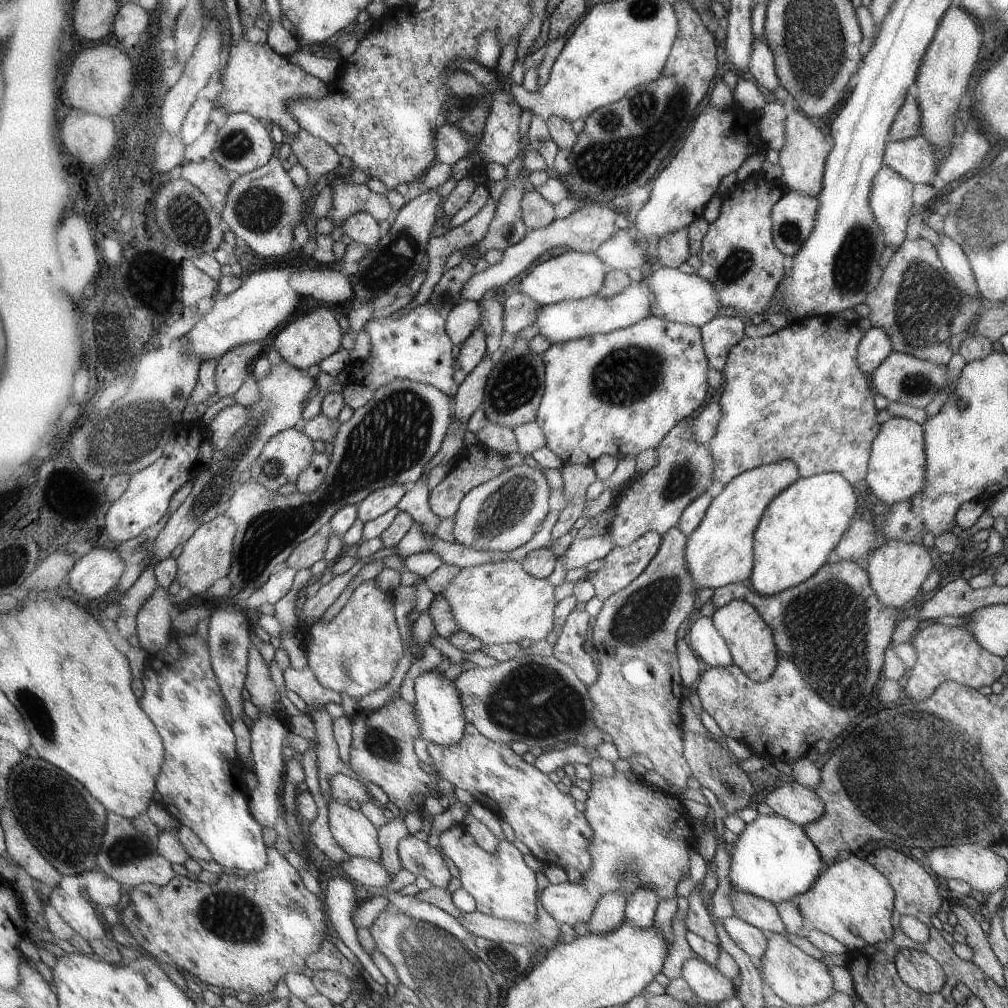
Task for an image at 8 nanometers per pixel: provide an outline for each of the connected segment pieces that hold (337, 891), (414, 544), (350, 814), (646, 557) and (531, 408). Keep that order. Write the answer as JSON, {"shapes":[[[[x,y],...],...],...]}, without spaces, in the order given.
{"shapes":[[[[339,876],[327,882],[327,890],[325,890],[325,900],[327,900],[327,908],[329,908],[329,924],[333,928],[335,938],[341,938],[341,942],[357,956],[357,960],[361,962],[363,970],[379,984],[387,988],[387,980],[385,976],[377,970],[373,958],[363,950],[363,946],[357,940],[357,928],[353,924],[351,912],[357,910],[355,904],[359,902],[359,896],[355,896],[355,890],[359,886],[349,880],[347,876]]],[[[551,510],[551,514],[543,520],[543,528],[535,534],[535,538],[529,542],[529,544],[525,544],[523,548],[519,548],[519,550],[515,550],[515,552],[479,552],[479,550],[473,550],[473,548],[469,548],[469,546],[463,546],[463,544],[451,544],[451,542],[443,542],[443,540],[439,540],[439,538],[435,538],[433,534],[429,534],[425,528],[423,528],[423,524],[419,524],[419,522],[415,522],[413,524],[413,528],[407,532],[407,536],[399,542],[399,546],[395,548],[395,552],[401,556],[401,558],[407,558],[407,556],[417,556],[419,552],[431,552],[431,554],[439,554],[439,556],[443,556],[443,560],[445,560],[445,564],[451,564],[451,566],[459,566],[461,570],[465,570],[465,568],[477,568],[477,566],[487,566],[487,564],[501,564],[501,562],[509,562],[509,560],[515,560],[515,562],[523,562],[525,558],[527,558],[527,554],[531,554],[531,552],[535,552],[535,550],[541,550],[541,548],[551,548],[551,542],[553,542],[553,530],[555,530],[555,524],[559,522],[559,518],[561,518],[561,512],[557,512],[557,510]]],[[[329,802],[331,806],[331,832],[351,858],[383,860],[381,828],[373,824],[361,810],[353,810],[347,802]]],[[[647,532],[627,548],[619,546],[611,548],[603,558],[601,568],[591,578],[595,596],[601,602],[605,602],[611,594],[619,592],[621,588],[627,588],[627,584],[635,580],[649,566],[659,546],[661,546],[661,534]]],[[[531,336],[519,338],[513,348],[505,352],[505,356],[499,360],[489,376],[483,410],[487,420],[491,422],[519,428],[535,422],[539,416],[539,408],[547,394],[547,362],[543,354],[537,354],[529,348],[529,340]]]]}

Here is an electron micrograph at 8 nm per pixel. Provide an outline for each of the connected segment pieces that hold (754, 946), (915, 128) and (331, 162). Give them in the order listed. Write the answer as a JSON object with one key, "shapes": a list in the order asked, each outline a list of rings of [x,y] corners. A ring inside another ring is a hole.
{"shapes":[[[[733,916],[733,918],[725,918],[723,926],[727,930],[727,934],[731,936],[731,940],[747,954],[751,956],[755,962],[759,962],[765,952],[767,952],[767,934],[747,922],[743,922],[741,918]]],[[[907,96],[907,102],[897,112],[891,130],[889,130],[889,142],[901,142],[911,140],[913,136],[921,134],[921,108],[915,96]]],[[[301,130],[297,134],[297,138],[291,144],[291,152],[299,158],[299,164],[303,164],[309,170],[313,182],[317,178],[327,180],[331,170],[335,170],[341,164],[339,150],[325,138],[317,138],[307,130]]]]}

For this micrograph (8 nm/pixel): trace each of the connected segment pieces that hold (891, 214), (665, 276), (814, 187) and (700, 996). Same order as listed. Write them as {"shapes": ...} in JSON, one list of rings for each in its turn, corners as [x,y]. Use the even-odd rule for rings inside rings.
{"shapes":[[[[887,166],[881,168],[873,180],[869,204],[891,252],[903,244],[905,222],[909,214],[913,214],[911,188],[913,182],[907,182],[907,178]]],[[[659,268],[657,272],[645,272],[643,284],[647,284],[655,296],[655,304],[651,306],[651,316],[675,322],[675,324],[689,324],[689,326],[697,326],[701,328],[705,322],[715,318],[719,304],[719,292],[715,290],[715,286],[699,276],[699,274],[683,274],[677,268]]],[[[795,110],[789,112],[785,118],[785,144],[779,150],[779,168],[783,172],[779,182],[787,186],[791,192],[817,198],[819,192],[823,190],[823,172],[827,166],[827,158],[831,154],[829,150],[833,148],[827,144],[823,134],[809,122],[805,114],[799,114]]],[[[699,958],[683,962],[681,978],[687,980],[687,984],[695,992],[695,998],[703,1004],[717,1006],[723,1000],[731,1000],[737,996],[737,982],[727,980],[715,966]]]]}

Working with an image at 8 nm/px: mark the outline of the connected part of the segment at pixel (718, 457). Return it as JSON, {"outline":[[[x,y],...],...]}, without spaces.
{"outline":[[[817,316],[789,322],[789,326],[783,330],[763,338],[745,336],[739,340],[729,350],[725,368],[721,372],[723,384],[719,404],[723,408],[723,416],[719,420],[715,438],[707,444],[715,458],[713,482],[727,486],[735,476],[741,476],[747,470],[791,460],[799,468],[799,478],[837,472],[851,486],[865,488],[871,446],[881,428],[875,422],[877,410],[873,406],[869,382],[857,364],[857,348],[863,336],[865,334],[857,330],[857,322],[847,322],[837,316]]]}

